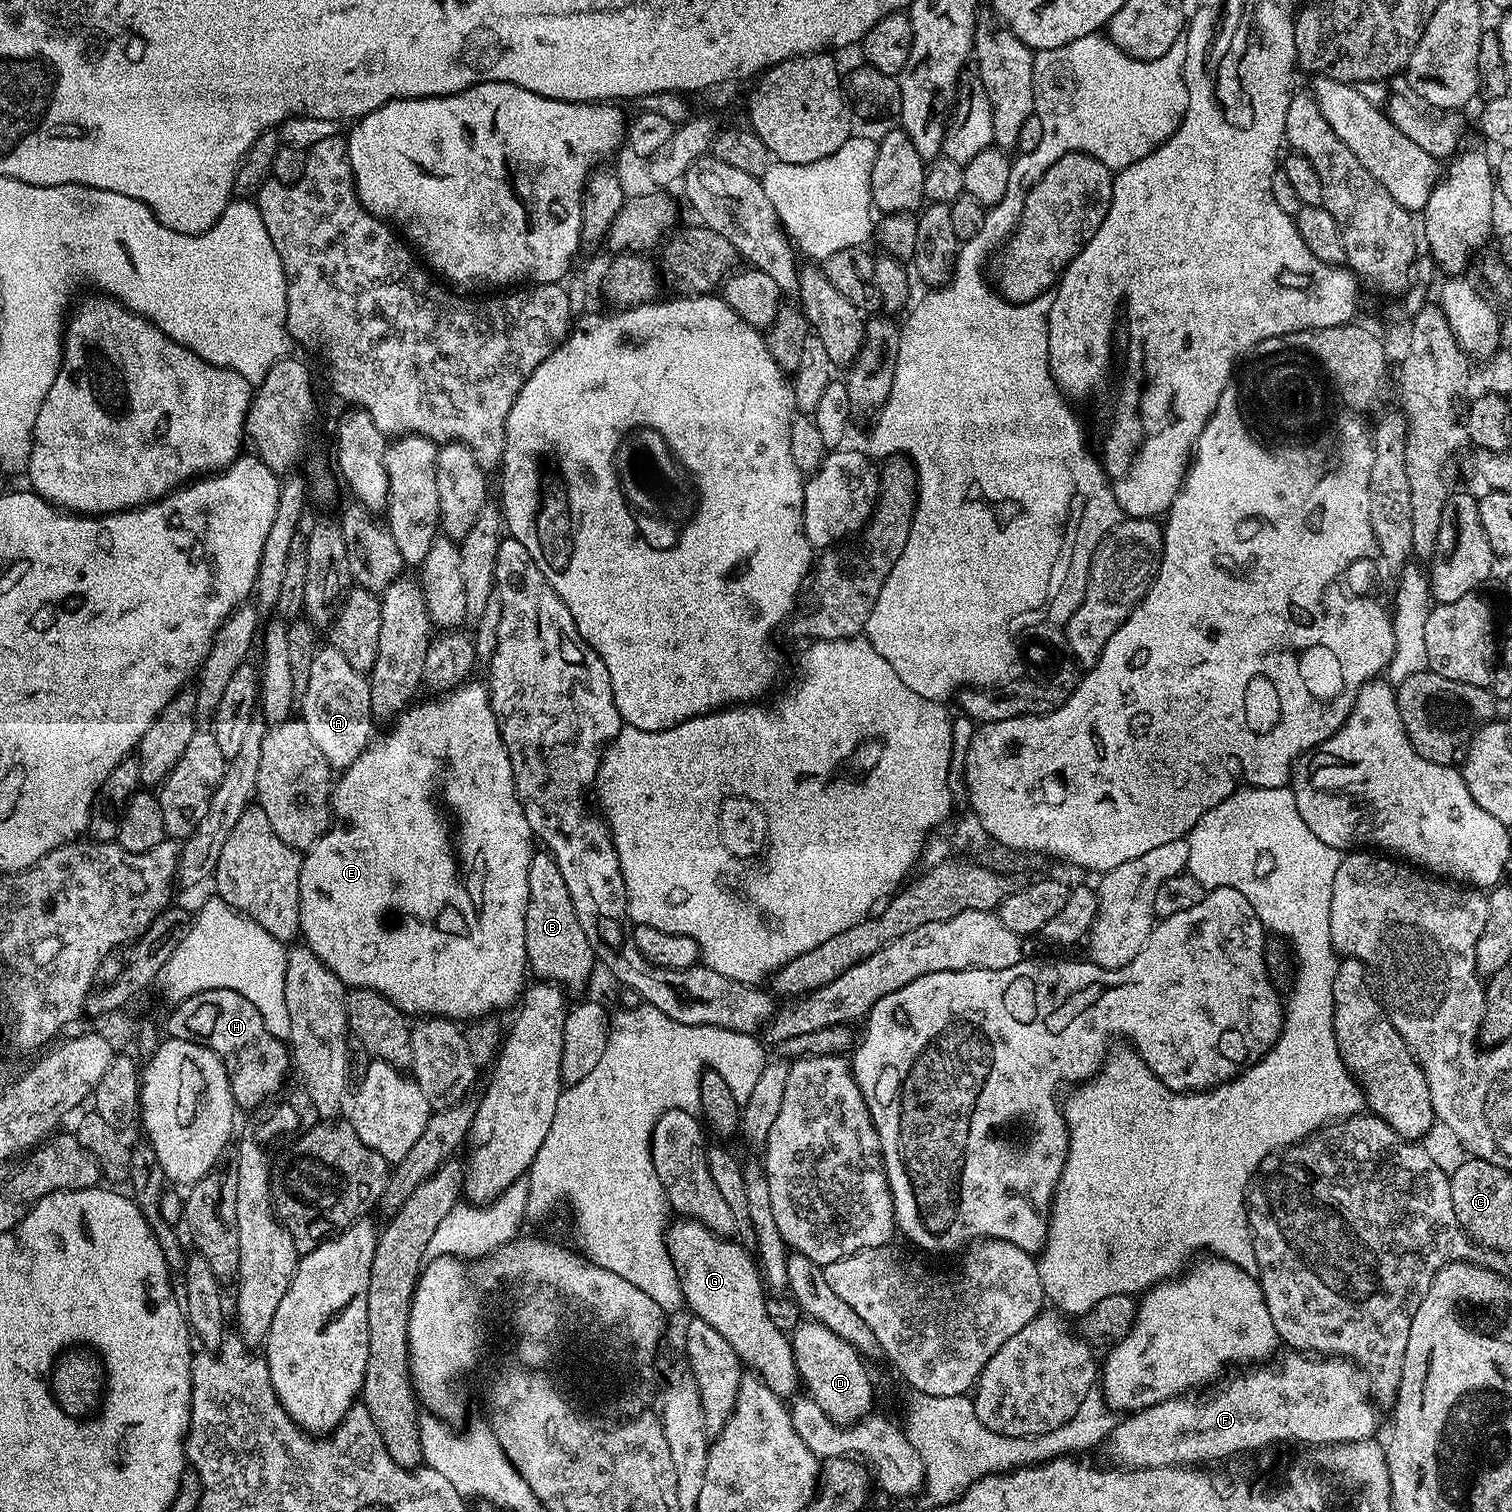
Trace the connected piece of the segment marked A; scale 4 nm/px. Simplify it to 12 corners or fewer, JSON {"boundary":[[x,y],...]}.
{"boundary":[[317,649],[300,716],[338,772],[368,747],[367,677]]}

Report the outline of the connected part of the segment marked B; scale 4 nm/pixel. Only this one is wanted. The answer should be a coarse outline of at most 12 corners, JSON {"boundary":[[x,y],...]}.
{"boundary":[[532,855],[526,910],[529,971],[582,990],[596,959],[566,882]]}

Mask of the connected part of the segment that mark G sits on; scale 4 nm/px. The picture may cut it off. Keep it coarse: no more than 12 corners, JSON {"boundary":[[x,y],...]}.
{"boundary":[[687,1218],[667,1241],[691,1315],[782,1398],[802,1381],[753,1253]]}

